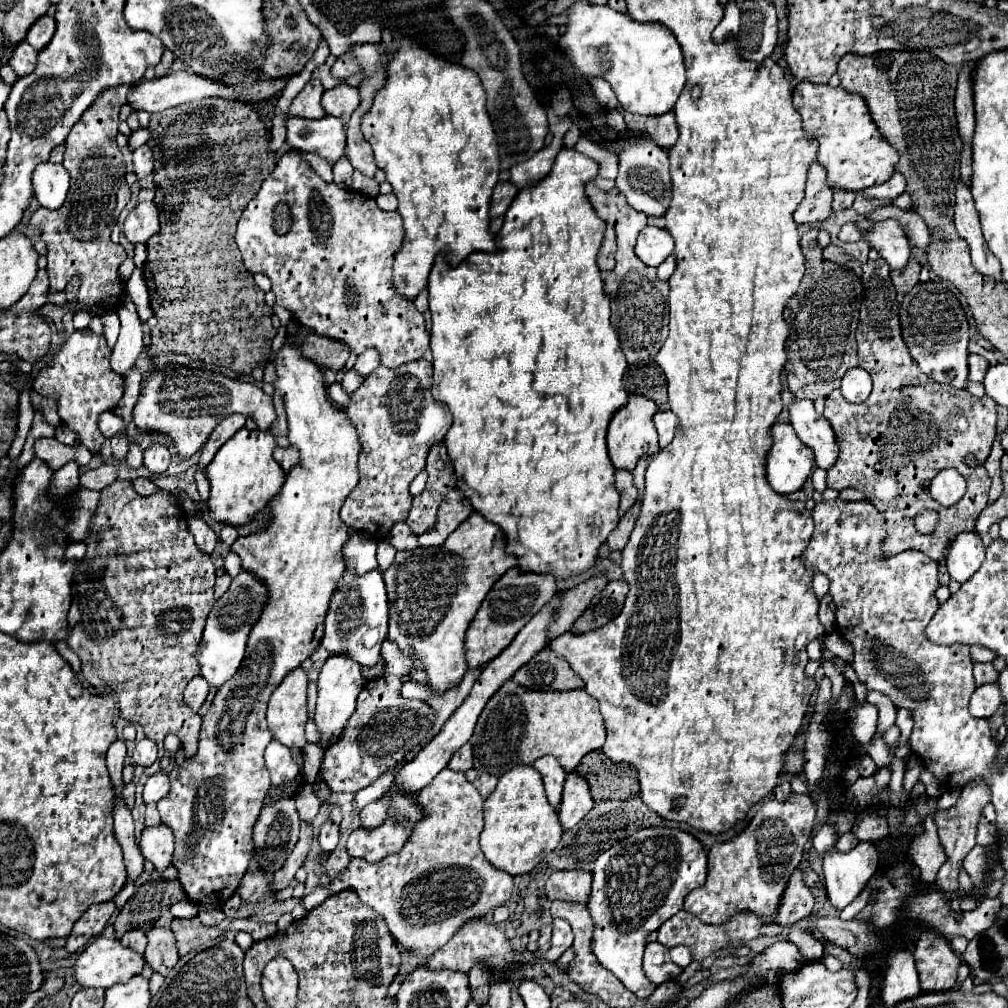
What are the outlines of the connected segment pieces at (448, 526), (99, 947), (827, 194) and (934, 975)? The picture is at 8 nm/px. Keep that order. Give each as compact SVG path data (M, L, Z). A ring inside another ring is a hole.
M453 489L443 499L443 503L441 503L441 507L437 511L437 523L429 531L419 535L419 545L421 547L441 545L471 513L473 511L467 505L467 501L461 497L461 493L457 489Z
M99 937L85 949L85 953L75 961L75 965L71 969L67 969L67 973L73 975L75 981L81 987L103 987L103 989L109 989L115 983L127 983L131 977L139 975L143 971L143 965L145 965L143 955L133 951L133 949L129 949L129 947L123 947L119 943L119 939Z
M813 163L809 169L807 177L807 189L805 189L805 199L795 211L795 223L821 223L825 221L833 209L833 189L825 181L825 169L819 163Z
M925 929L913 955L917 961L921 993L949 991L955 987L961 957L953 951L949 939L933 929Z

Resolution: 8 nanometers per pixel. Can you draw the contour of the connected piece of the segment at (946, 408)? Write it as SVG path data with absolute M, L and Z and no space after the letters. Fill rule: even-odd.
M885 259L867 261L863 265L863 285L865 285L865 303L867 307L861 309L861 319L857 327L857 345L859 345L859 367L865 369L873 379L873 391L863 403L849 403L843 399L841 391L835 389L825 397L825 419L831 423L837 441L839 441L839 459L833 465L833 469L827 471L827 485L831 489L859 489L867 493L869 501L883 513L887 521L887 539L885 539L885 553L897 555L907 549L917 549L929 555L935 561L943 561L945 545L951 537L955 537L961 531L973 531L975 521L979 513L987 507L987 493L991 487L991 479L983 467L985 459L989 457L989 451L995 441L995 419L997 409L995 403L985 397L973 397L971 393L963 389L947 389L939 383L935 383L931 377L927 377L919 365L913 361L903 337L901 337L901 323L899 323L899 303L897 303L897 291L889 277L889 265ZM973 453L979 461L979 467L971 469L967 467L965 455ZM945 467L955 467L967 481L967 493L965 497L953 505L943 507L929 495L931 479ZM933 509L939 513L939 521L933 533L919 533L913 527L913 517L923 511Z

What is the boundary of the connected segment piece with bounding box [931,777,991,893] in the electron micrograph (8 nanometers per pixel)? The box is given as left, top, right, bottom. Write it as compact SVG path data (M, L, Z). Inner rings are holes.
M977 777L973 783L965 785L963 787L963 793L959 797L959 801L949 807L949 809L939 809L935 807L931 813L935 817L935 823L937 823L937 829L939 829L939 839L941 839L941 845L945 849L945 855L947 855L947 861L941 865L939 873L937 873L937 881L935 881L935 887L943 893L957 893L959 891L959 871L961 871L961 863L963 859L967 857L967 853L975 847L975 835L977 835L977 823L979 823L979 817L981 817L981 811L983 807L991 801L991 793L989 793L989 787L985 781L981 781L981 777Z

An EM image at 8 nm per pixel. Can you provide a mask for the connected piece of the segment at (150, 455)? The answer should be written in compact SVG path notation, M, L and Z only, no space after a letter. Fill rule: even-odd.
M151 445L143 455L143 465L155 475L163 473L169 467L169 461L171 461L171 453L165 445Z

